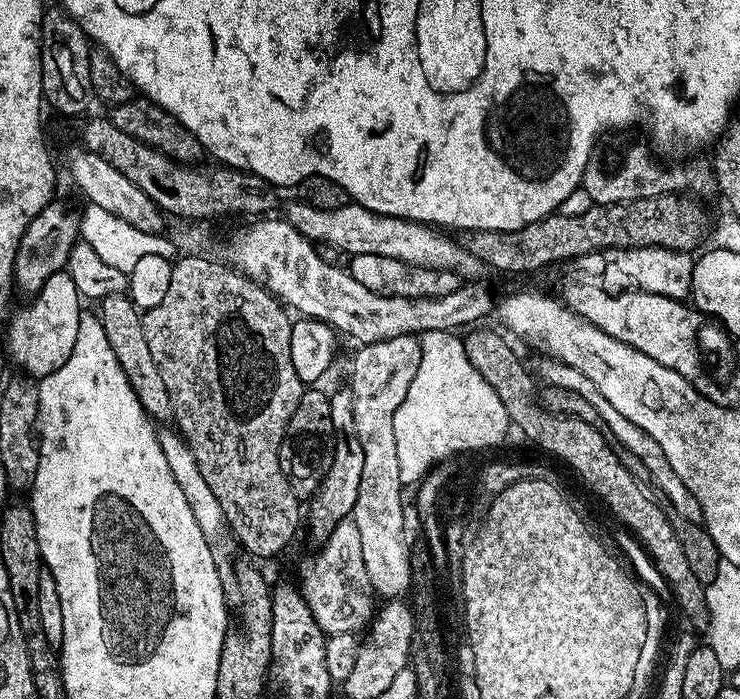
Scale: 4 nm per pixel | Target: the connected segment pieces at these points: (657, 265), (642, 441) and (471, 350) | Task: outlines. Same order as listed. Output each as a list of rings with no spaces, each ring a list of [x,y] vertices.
[[[662,247],[604,249],[600,253],[592,253],[581,257],[580,264],[582,264],[582,268],[586,273],[594,275],[591,277],[596,278],[596,275],[603,274],[606,277],[604,287],[608,292],[617,293],[636,289],[641,292],[670,297],[672,300],[684,300],[691,295],[693,270],[695,268],[695,259],[691,253],[666,250]]]
[[[540,359],[544,360],[537,362],[536,368],[534,367],[535,375],[539,379],[541,376],[545,380],[543,382],[545,385],[562,390],[574,390],[574,394],[582,394],[582,398],[586,398],[586,402],[590,402],[590,406],[594,406],[594,410],[598,410],[600,424],[610,433],[611,439],[625,453],[628,451],[630,455],[637,456],[644,463],[645,470],[652,475],[653,482],[660,487],[661,494],[659,493],[659,495],[665,501],[668,499],[672,503],[671,511],[673,513],[676,511],[675,515],[681,520],[699,521],[701,519],[700,503],[696,501],[694,494],[690,494],[690,490],[686,490],[682,478],[678,478],[678,474],[674,474],[674,470],[666,462],[666,454],[662,454],[662,448],[658,446],[658,442],[654,442],[654,438],[650,438],[650,434],[646,434],[646,430],[634,426],[634,422],[630,422],[630,418],[622,418],[622,414],[618,414],[618,410],[614,410],[614,406],[610,406],[608,399],[602,398],[602,390],[598,390],[598,386],[594,386],[594,382],[590,382],[590,378],[586,378],[586,374],[582,374],[582,370],[574,370],[574,366],[566,366],[561,360]]]
[[[484,326],[473,327],[467,333],[469,336],[463,337],[464,349],[474,370],[478,370],[478,374],[482,374],[482,378],[486,378],[490,386],[494,386],[494,394],[502,398],[502,406],[506,406],[509,421],[515,427],[516,424],[520,427],[521,434],[530,443],[537,444],[542,451],[549,452],[552,456],[557,456],[562,463],[569,464],[584,479],[585,486],[640,539],[641,546],[652,555],[657,570],[672,587],[681,610],[694,623],[703,625],[708,618],[708,607],[704,601],[705,585],[700,584],[698,578],[694,578],[694,573],[686,562],[686,554],[682,554],[682,546],[676,537],[676,525],[671,519],[668,521],[669,513],[667,511],[664,513],[660,509],[661,501],[651,500],[644,493],[643,486],[632,477],[631,470],[620,461],[621,453],[613,447],[609,437],[597,425],[582,422],[577,416],[561,416],[549,412],[543,403],[536,401],[535,404],[532,401],[533,373],[529,369],[528,373],[520,365],[515,350],[498,333],[480,327]]]

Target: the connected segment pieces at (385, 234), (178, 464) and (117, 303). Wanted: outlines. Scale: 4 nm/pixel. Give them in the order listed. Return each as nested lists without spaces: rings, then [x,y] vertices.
[[[307,202],[299,203],[290,205],[286,213],[286,219],[294,226],[294,230],[298,230],[307,240],[317,245],[333,244],[334,247],[348,252],[349,257],[378,255],[398,258],[404,264],[413,264],[415,268],[435,268],[439,272],[461,272],[468,278],[475,277],[472,275],[478,270],[481,271],[480,260],[474,258],[474,254],[462,250],[457,246],[455,239],[443,231],[427,224],[419,224],[417,220],[379,216],[376,212],[366,210],[361,204],[355,202],[349,202],[340,209],[334,210],[316,209]]]
[[[168,426],[161,427],[158,435],[162,454],[166,454],[166,462],[170,462],[170,474],[174,474],[174,482],[178,482],[178,486],[182,486],[182,494],[186,494],[186,502],[190,502],[190,510],[194,510],[194,518],[198,521],[198,526],[210,546],[210,554],[214,554],[214,566],[218,566],[218,578],[225,586],[235,585],[236,574],[234,563],[232,564],[232,555],[238,552],[237,541],[222,514],[222,506],[218,506],[218,498],[214,498],[210,486],[206,486],[206,482],[202,478],[202,470],[198,470],[198,462],[191,450],[188,449],[188,444],[179,431],[169,428]]]
[[[119,292],[105,296],[99,301],[98,308],[102,330],[106,330],[106,342],[110,342],[110,350],[114,350],[114,358],[118,358],[118,366],[122,366],[138,402],[142,402],[144,413],[156,422],[171,421],[170,394],[166,394],[166,382],[162,382],[162,374],[154,363],[154,354],[150,354],[144,322],[136,303],[125,293]]]

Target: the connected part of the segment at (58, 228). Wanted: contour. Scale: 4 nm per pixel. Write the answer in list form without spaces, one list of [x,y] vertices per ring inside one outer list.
[[[54,198],[32,219],[32,225],[26,226],[16,251],[12,271],[15,287],[19,291],[21,288],[22,291],[28,292],[27,294],[40,292],[48,277],[57,275],[58,270],[65,267],[73,245],[78,242],[80,217],[81,213],[75,212],[66,201]]]

